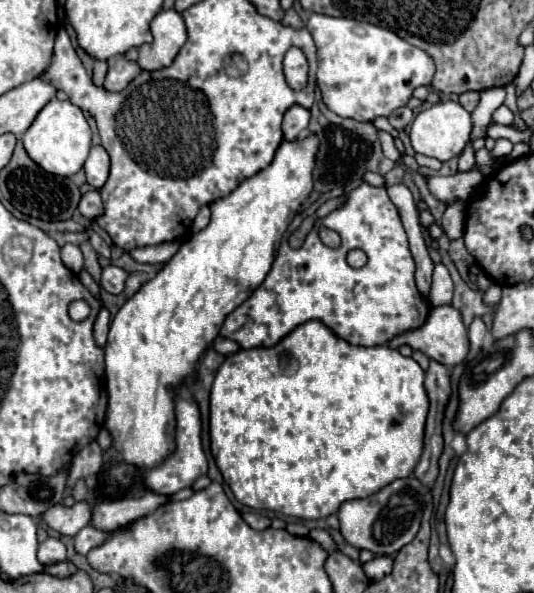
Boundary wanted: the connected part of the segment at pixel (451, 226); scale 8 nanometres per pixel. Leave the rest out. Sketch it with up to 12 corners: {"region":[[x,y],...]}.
{"region":[[463,201],[447,203],[441,227],[449,239],[463,235]]}

